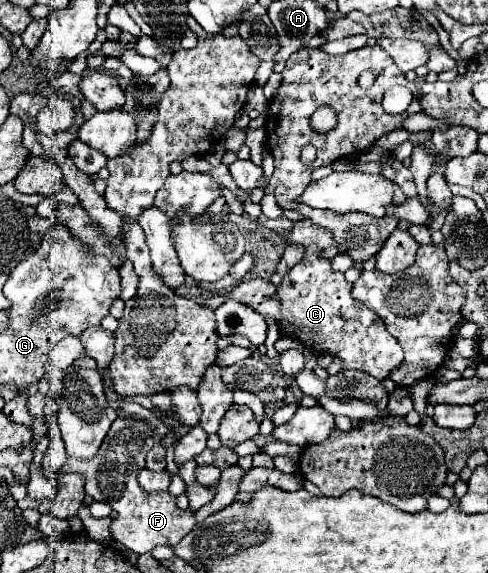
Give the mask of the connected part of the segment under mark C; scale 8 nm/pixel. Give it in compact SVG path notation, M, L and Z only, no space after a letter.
M306 247L302 261L282 277L276 295L282 303L278 317L282 337L298 337L310 353L338 357L342 371L358 369L384 381L404 361L404 351L386 331L384 321L352 297L352 285L344 279L344 273L332 269L332 259L322 257L320 247Z

